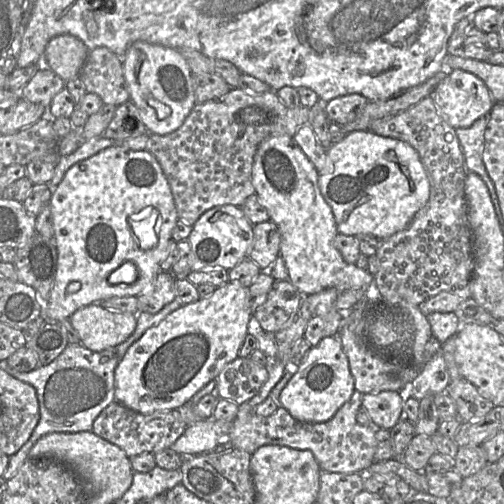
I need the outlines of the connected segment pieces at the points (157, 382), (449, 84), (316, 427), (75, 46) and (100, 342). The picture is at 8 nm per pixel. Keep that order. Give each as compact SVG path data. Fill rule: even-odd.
M233 281L217 287L207 297L182 305L167 315L159 324L147 329L128 348L114 372L115 401L142 414L180 408L215 379L225 365L238 357L253 316L248 288Z
M463 70L449 71L431 94L442 118L455 130L468 128L476 120L489 115L495 101L485 83L476 75Z
M355 390L351 398L326 422L300 422L284 407L279 407L269 416L252 413L246 418L234 419L228 438L234 449L251 455L265 445L288 446L311 451L322 472L360 474L374 463L377 447L376 428L362 426L356 419L362 406L362 397L363 394Z
M63 34L52 38L44 51L43 64L67 82L79 73L89 50L78 38Z
M100 303L79 308L70 316L70 322L81 344L99 352L127 340L137 325L137 314L113 311Z

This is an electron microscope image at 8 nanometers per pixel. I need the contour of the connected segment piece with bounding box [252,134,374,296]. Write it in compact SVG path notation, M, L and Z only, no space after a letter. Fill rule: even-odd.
M272 135L260 143L254 155L252 179L255 194L266 208L270 220L279 229L280 256L286 263L288 280L304 296L314 295L327 288L335 288L340 293L374 285L374 276L369 271L364 271L355 264L346 263L336 249L334 240L339 232L332 209L320 191L318 171L291 136Z

